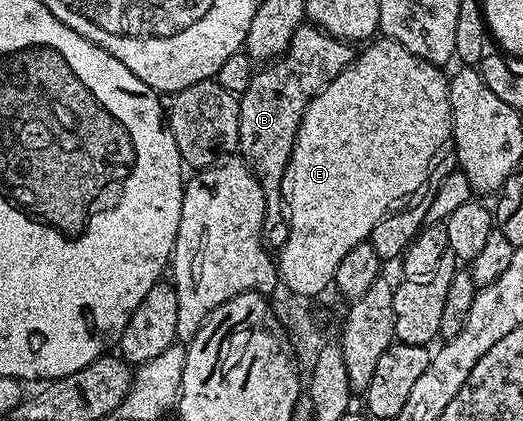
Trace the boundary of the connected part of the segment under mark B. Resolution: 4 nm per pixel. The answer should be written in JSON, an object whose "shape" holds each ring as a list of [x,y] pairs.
{"shape":[[[306,22],[292,34],[292,42],[286,53],[269,61],[254,73],[248,90],[244,90],[238,102],[240,130],[238,152],[243,164],[247,164],[260,182],[266,199],[264,240],[271,249],[281,250],[290,233],[290,221],[286,218],[282,203],[282,183],[300,122],[308,102],[320,94],[352,63],[356,52],[347,41],[338,40],[320,28]]]}

